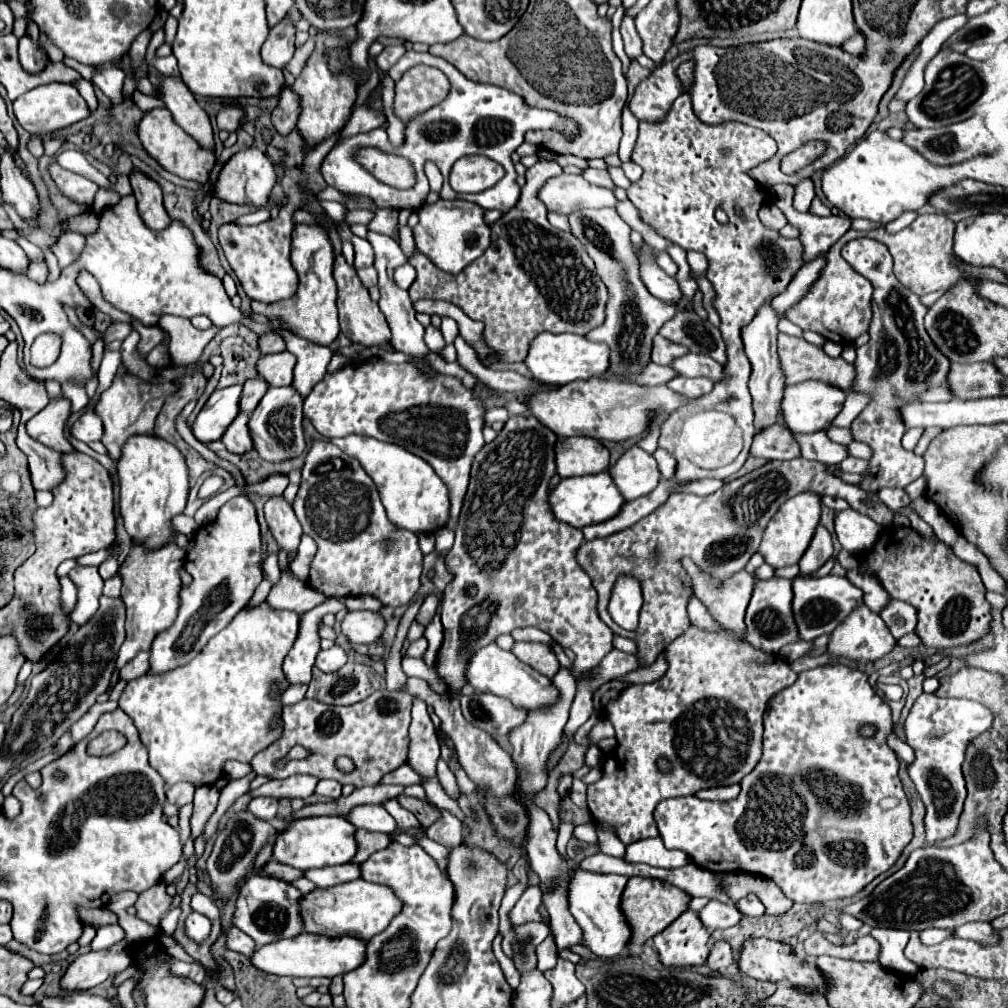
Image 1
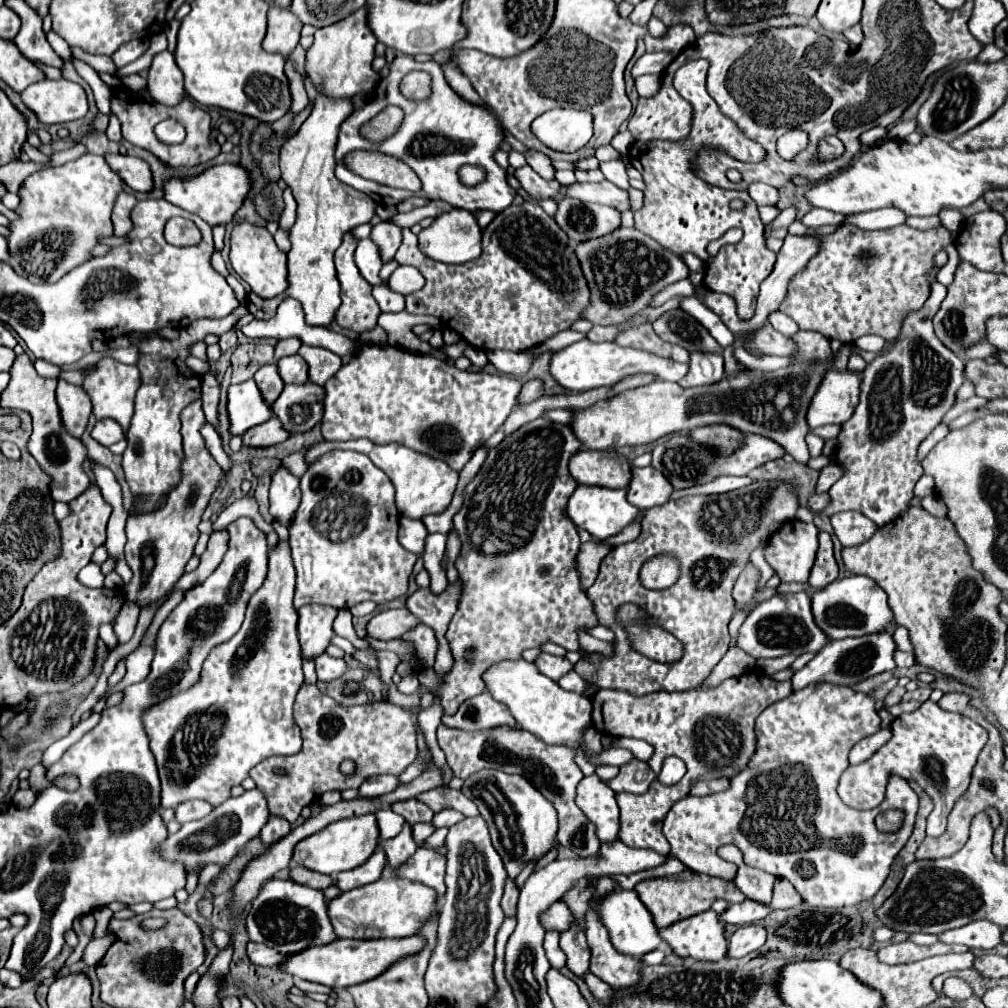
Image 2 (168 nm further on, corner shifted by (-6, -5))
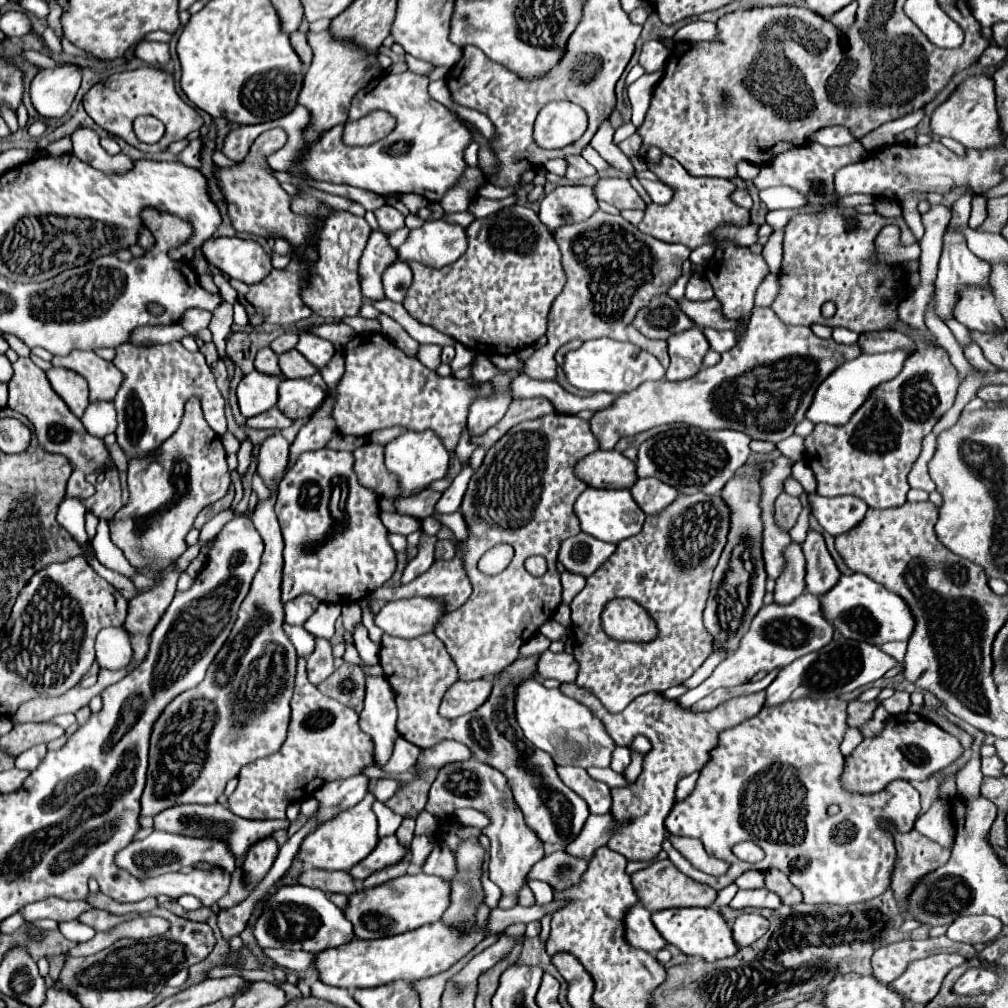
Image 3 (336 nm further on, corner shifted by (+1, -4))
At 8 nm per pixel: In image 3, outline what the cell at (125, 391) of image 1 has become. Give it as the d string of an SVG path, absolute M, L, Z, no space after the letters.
M71 350L67 356L53 356L53 366L63 366L75 370L89 382L89 400L113 400L117 388L121 386L121 372L99 358L91 350Z

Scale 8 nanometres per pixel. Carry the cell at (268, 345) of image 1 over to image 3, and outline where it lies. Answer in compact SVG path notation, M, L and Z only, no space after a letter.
M285 332L281 334L279 338L275 338L271 342L271 348L277 352L277 354L283 354L283 352L289 352L297 346L297 340L299 340L299 334L297 332Z

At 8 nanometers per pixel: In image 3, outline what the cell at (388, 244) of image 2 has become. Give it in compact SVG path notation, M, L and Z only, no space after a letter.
M389 204L377 208L377 210L375 210L375 216L377 216L379 228L381 228L385 234L389 234L391 230L397 230L397 228L403 228L403 226L405 226L405 216L403 216L397 208L393 208L393 206L389 206Z

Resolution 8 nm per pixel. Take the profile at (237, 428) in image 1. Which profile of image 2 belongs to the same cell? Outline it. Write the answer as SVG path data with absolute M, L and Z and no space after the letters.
M272 417L266 423L248 429L242 435L242 445L244 447L274 447L286 439L288 439L288 433L284 433L284 429L280 429L280 423L276 421L276 417Z

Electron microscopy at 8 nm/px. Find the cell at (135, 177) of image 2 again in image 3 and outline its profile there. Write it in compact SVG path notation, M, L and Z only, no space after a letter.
M79 126L73 134L73 154L79 160L85 160L87 164L93 164L93 168L99 168L103 172L109 174L117 174L117 172L127 172L129 166L133 166L133 160L125 154L107 154L101 144L99 144L99 136L95 130Z

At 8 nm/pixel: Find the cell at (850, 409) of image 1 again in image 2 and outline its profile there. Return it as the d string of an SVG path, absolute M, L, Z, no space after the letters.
M824 425L820 429L814 429L814 433L828 441L828 439L836 439L840 435L840 429L842 429L842 425Z

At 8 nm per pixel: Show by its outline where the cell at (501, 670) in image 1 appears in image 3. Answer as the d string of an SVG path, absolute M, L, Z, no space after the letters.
M529 680L529 684L521 684L521 688L517 690L515 714L525 738L537 748L551 754L555 764L579 768L609 768L615 742L607 734L603 722L577 700L561 694L559 690L547 690L537 680Z

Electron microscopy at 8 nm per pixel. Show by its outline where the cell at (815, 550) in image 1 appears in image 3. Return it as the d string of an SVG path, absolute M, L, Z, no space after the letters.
M809 530L807 540L803 544L803 554L805 554L805 584L807 584L807 592L821 596L825 592L829 592L837 582L839 582L839 568L835 564L835 560L831 558L825 540L819 532Z

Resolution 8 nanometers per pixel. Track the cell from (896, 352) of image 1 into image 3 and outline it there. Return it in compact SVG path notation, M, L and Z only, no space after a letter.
M921 348L905 360L901 374L875 388L869 400L843 426L817 424L805 438L805 464L813 470L821 496L857 494L869 508L893 508L907 500L907 474L921 454L921 440L953 406L959 388L957 368L943 348Z

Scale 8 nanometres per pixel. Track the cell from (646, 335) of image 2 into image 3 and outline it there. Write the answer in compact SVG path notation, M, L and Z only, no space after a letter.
M597 210L579 224L565 224L557 228L553 238L563 254L567 284L549 310L549 342L545 348L535 350L535 354L525 362L525 374L537 380L553 380L557 370L553 356L557 348L575 338L591 340L601 336L633 342L657 356L661 366L667 368L669 354L665 352L665 340L649 340L641 336L631 322L639 308L675 284L675 280L681 276L683 260L689 258L689 248L647 236L621 216L613 216L603 210Z

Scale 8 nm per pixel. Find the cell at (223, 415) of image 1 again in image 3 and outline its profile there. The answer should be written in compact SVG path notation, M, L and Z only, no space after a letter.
M253 370L247 374L237 388L237 398L239 398L239 408L245 418L257 416L261 412L267 412L277 404L277 388L279 382L285 376L271 376Z

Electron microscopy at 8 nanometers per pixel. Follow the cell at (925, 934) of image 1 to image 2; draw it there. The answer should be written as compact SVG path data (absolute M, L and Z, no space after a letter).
M974 921L960 929L944 931L938 935L938 939L948 945L962 943L968 949L992 949L1000 943L1000 933L1002 927L992 925L992 921Z

